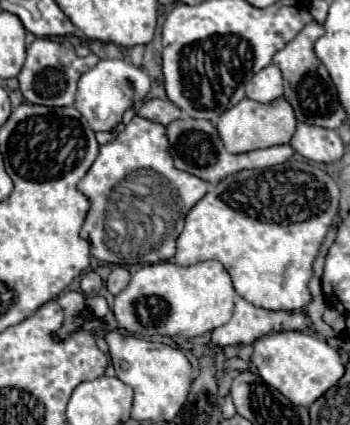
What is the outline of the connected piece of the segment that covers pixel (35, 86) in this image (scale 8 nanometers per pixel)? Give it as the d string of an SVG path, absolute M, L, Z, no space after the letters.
M37 37L27 47L27 59L19 73L19 89L29 103L45 107L69 107L75 101L79 77L99 61L97 55L77 57L75 47L69 41L53 41L49 37Z

